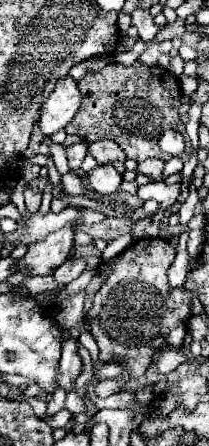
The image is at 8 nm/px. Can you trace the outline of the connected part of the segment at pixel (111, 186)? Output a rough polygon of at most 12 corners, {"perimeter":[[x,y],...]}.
{"perimeter":[[99,165],[87,177],[99,195],[119,191],[123,177],[111,165]]}

